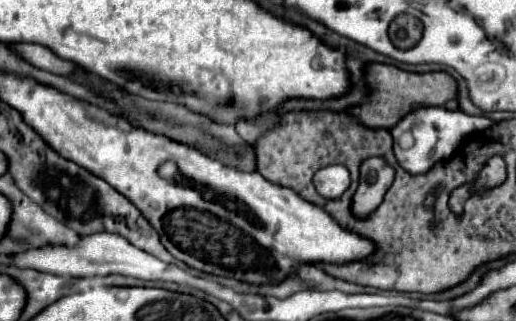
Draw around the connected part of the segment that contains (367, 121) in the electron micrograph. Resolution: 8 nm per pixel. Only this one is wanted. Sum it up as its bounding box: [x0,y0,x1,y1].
[351,63,459,129]

